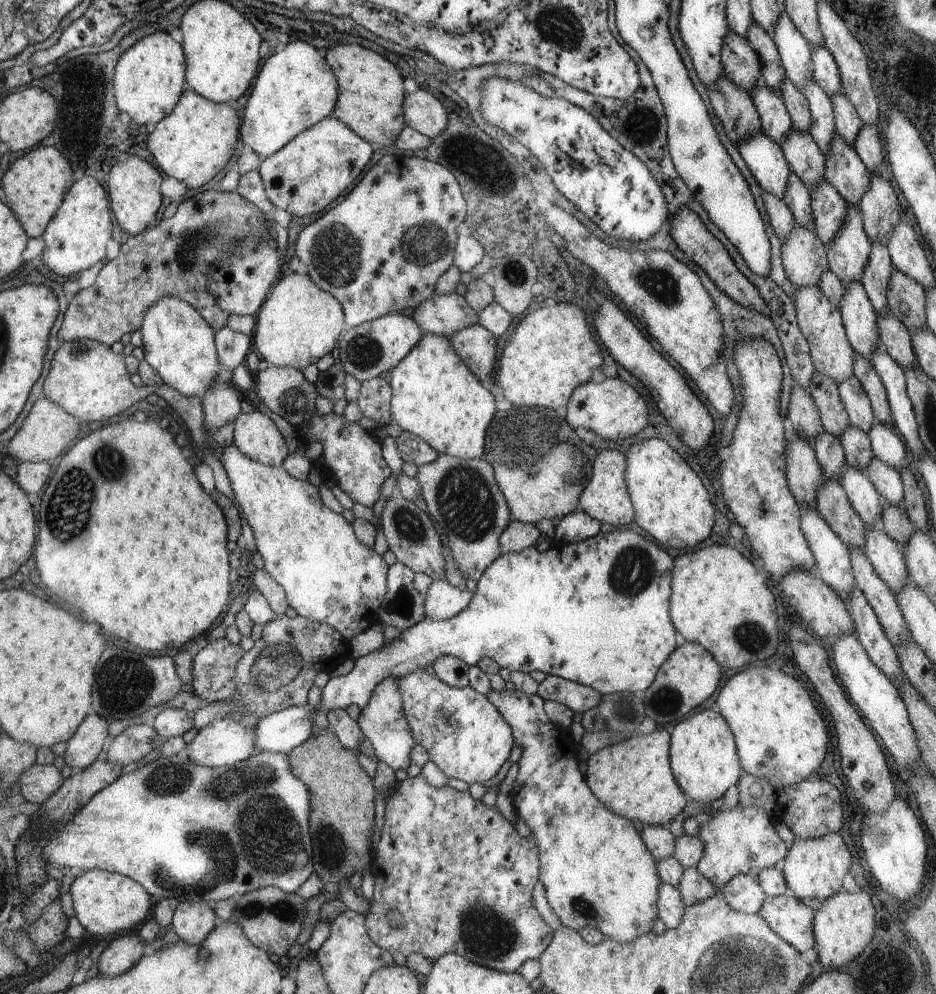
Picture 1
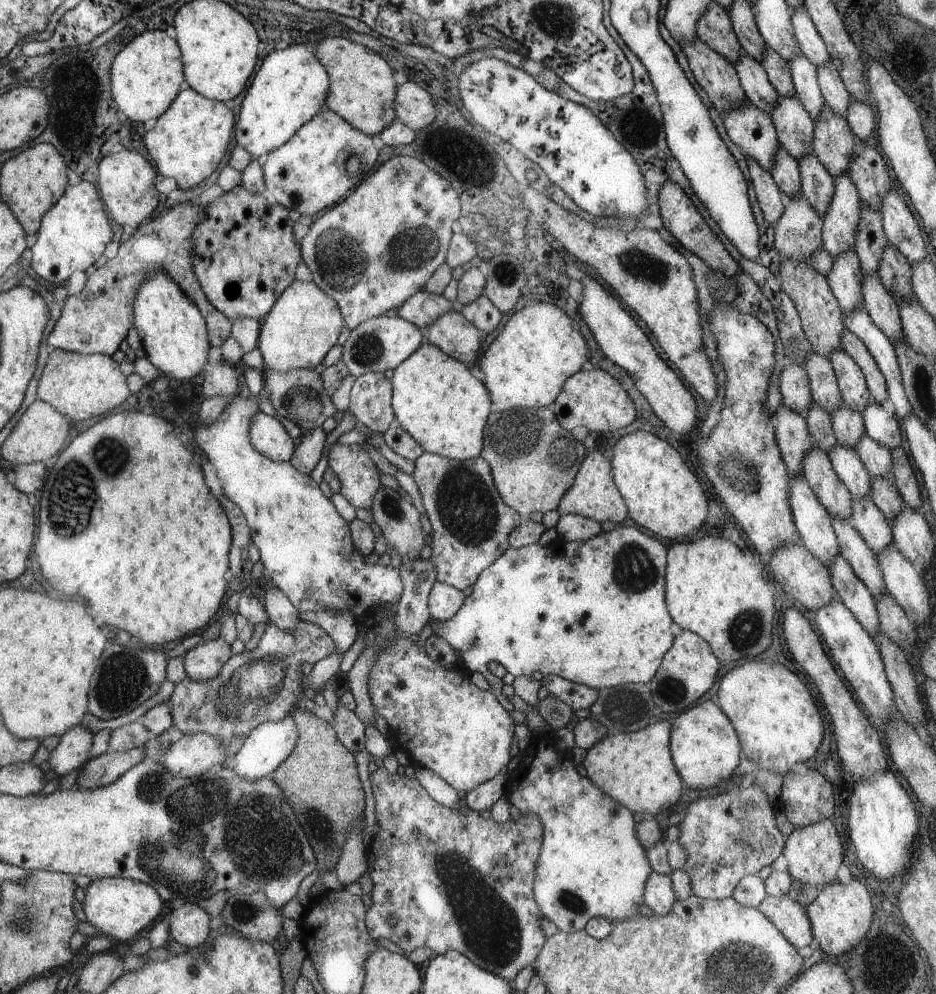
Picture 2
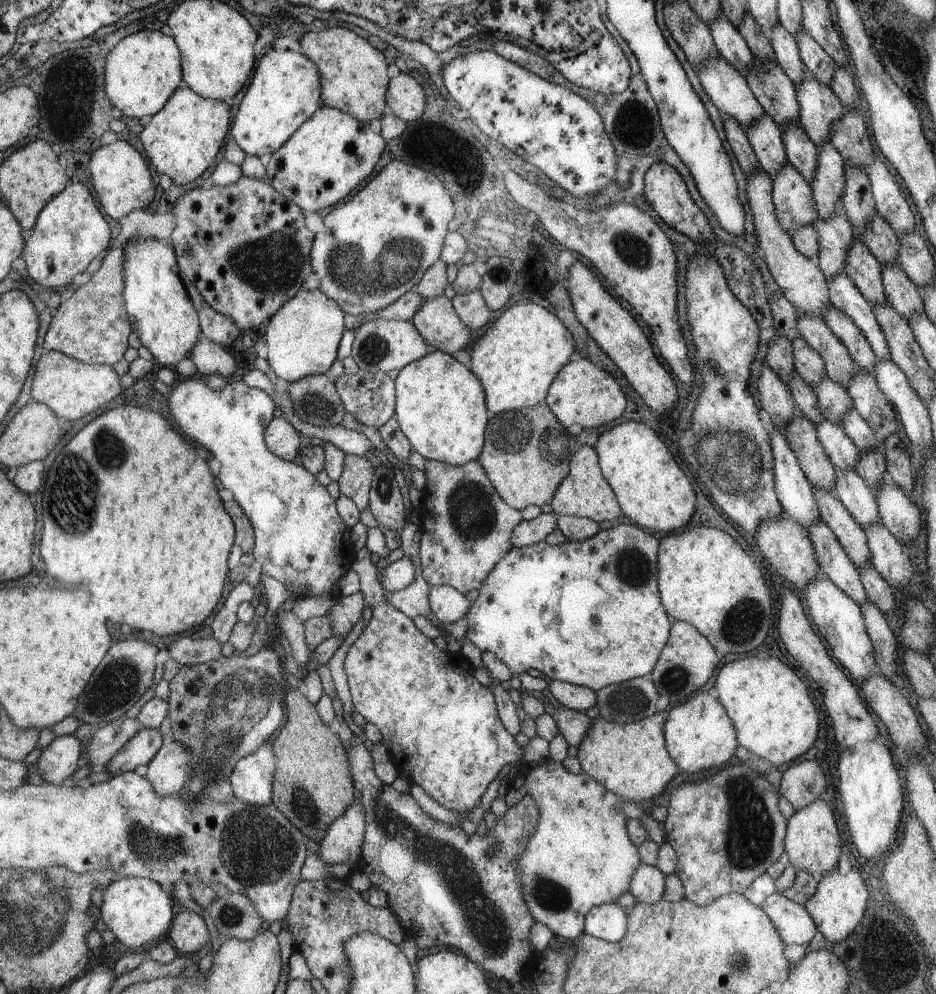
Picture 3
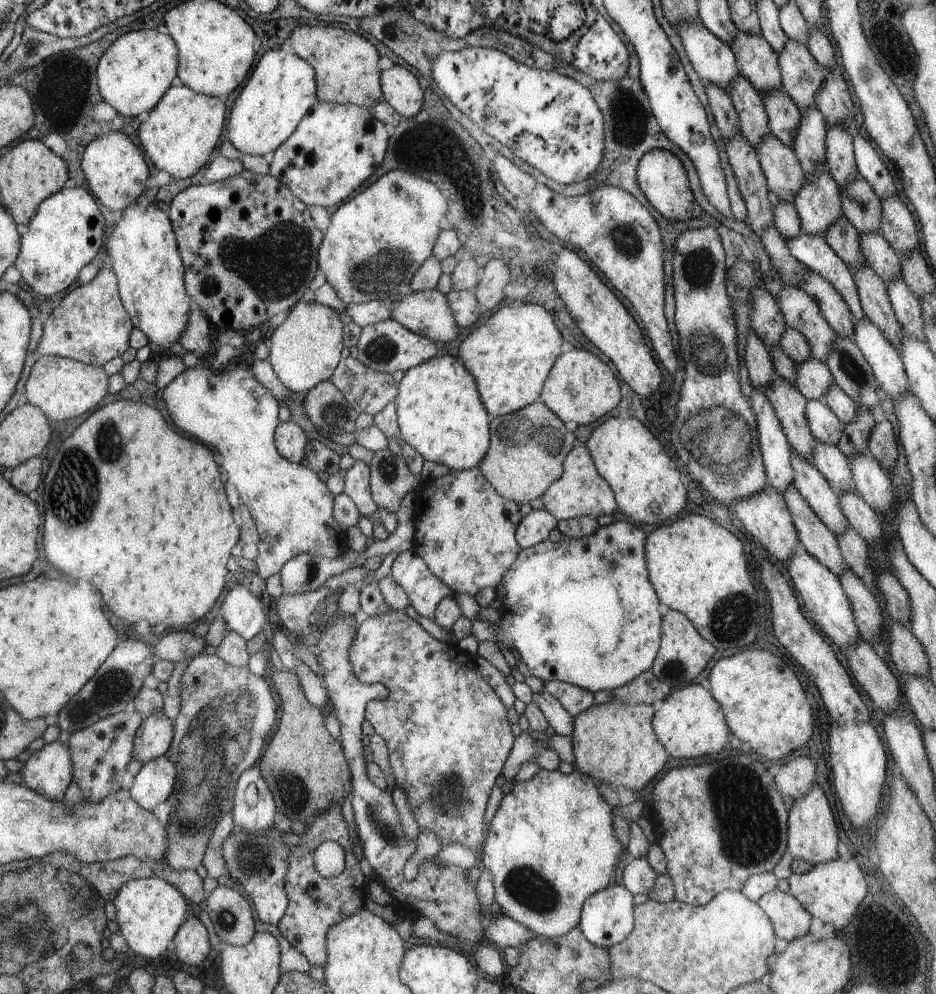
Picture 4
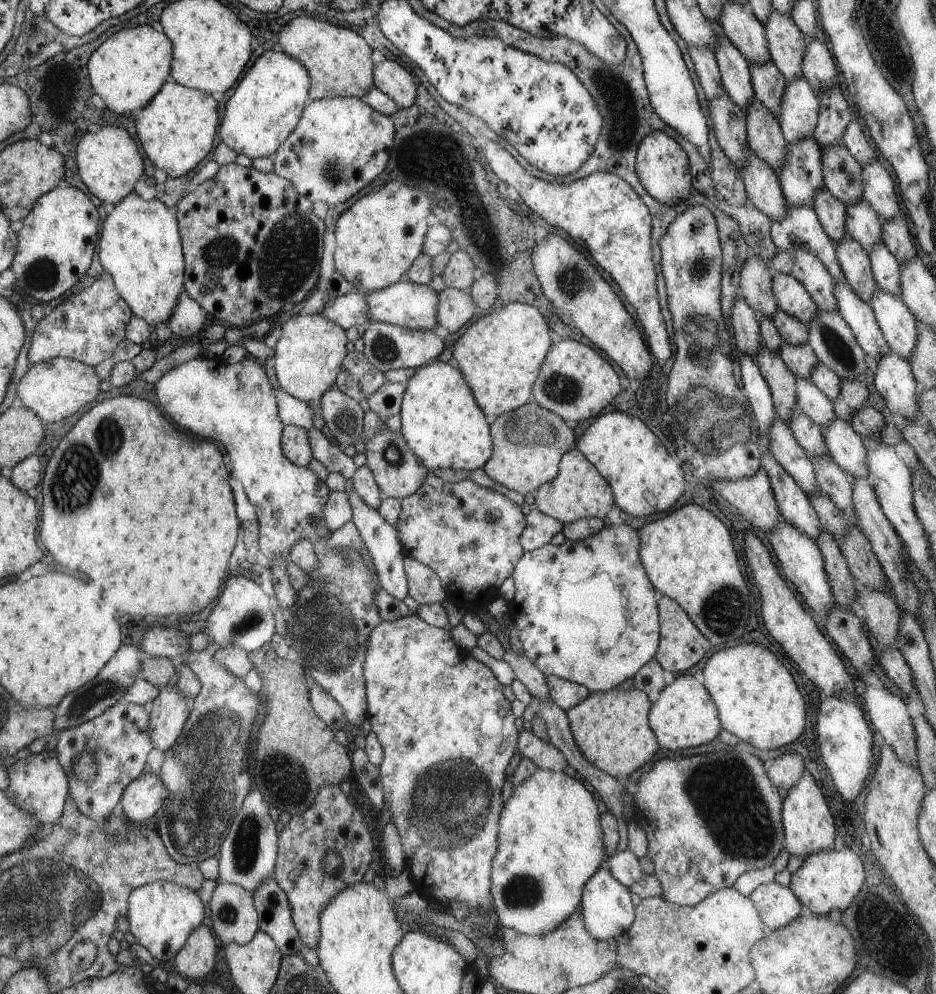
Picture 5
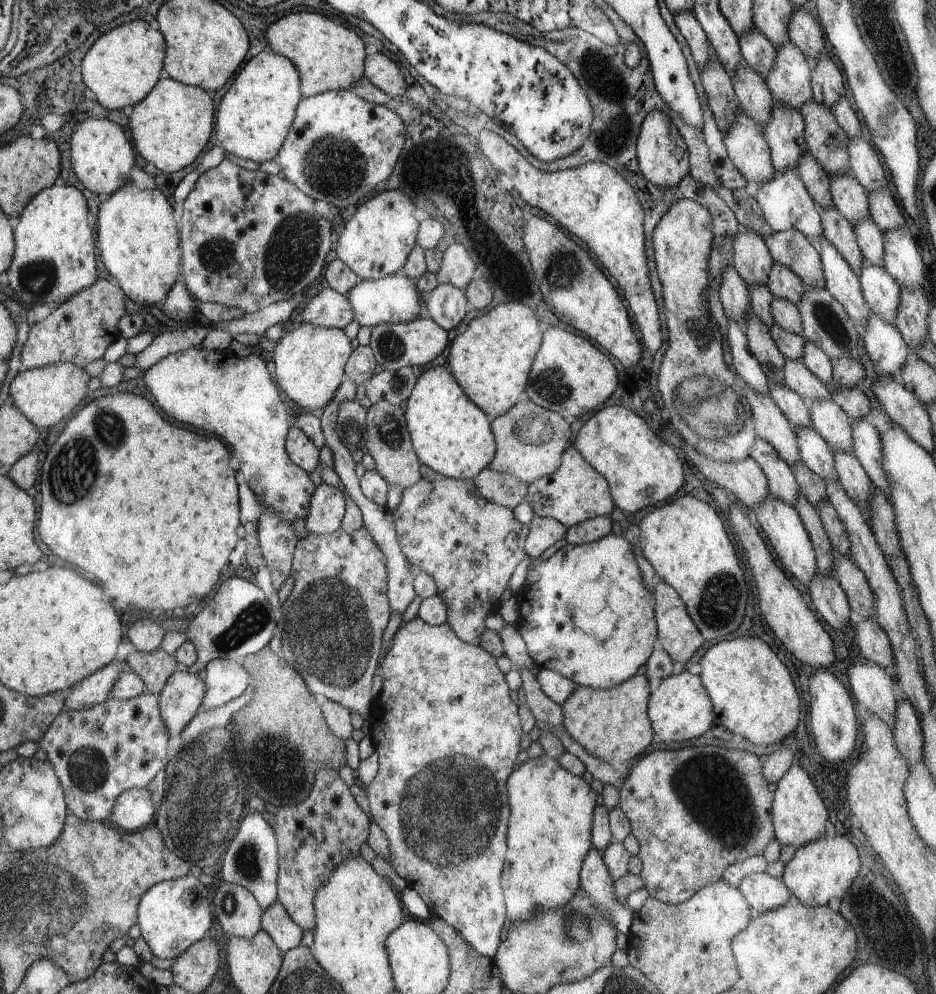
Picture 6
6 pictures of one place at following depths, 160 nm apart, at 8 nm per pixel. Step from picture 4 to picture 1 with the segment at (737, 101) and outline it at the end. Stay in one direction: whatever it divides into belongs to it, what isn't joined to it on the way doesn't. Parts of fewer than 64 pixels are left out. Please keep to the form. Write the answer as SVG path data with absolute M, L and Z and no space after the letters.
M792 172L783 201L793 214L795 224L798 227L813 230L814 215L811 207L810 190Z

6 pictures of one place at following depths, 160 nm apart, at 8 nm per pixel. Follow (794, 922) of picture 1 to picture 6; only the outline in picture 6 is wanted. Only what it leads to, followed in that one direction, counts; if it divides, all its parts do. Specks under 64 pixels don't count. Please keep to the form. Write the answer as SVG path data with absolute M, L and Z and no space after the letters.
M768 873L749 874L741 880L738 888L744 893L754 916L777 909L793 895L782 879Z

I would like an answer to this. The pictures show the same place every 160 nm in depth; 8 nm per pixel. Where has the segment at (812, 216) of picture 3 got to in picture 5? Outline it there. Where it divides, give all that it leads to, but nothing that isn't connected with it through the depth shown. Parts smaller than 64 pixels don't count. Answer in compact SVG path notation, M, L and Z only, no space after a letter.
M756 98L745 113L749 149L779 174L788 154L779 120Z

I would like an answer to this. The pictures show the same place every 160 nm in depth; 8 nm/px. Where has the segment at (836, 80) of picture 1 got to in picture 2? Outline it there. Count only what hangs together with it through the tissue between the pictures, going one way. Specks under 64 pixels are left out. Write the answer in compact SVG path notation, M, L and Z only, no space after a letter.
M802 8L792 12L794 36L803 55L817 68L830 63L831 58L826 43L816 30L807 10Z

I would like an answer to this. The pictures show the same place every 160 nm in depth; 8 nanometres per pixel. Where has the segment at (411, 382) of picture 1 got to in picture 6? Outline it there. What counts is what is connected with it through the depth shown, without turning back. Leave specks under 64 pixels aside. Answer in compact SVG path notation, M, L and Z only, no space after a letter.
M438 365L424 371L407 398L407 428L411 431L411 441L419 461L435 470L439 476L458 480L472 480L492 462L496 443L491 429L491 418L464 394L464 390L454 378L447 365Z

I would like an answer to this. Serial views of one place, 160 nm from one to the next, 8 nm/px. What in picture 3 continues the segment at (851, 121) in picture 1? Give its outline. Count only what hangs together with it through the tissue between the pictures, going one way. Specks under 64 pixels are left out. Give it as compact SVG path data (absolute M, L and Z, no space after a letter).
M805 30L794 38L808 72L820 81L820 84L830 87L837 69L832 57L824 52L824 49Z

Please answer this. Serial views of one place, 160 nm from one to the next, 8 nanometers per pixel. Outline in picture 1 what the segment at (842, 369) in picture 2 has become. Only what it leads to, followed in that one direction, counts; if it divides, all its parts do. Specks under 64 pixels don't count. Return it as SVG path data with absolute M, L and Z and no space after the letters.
M852 375L847 381L838 384L838 388L850 425L867 434L876 420L870 399L861 387L860 381Z

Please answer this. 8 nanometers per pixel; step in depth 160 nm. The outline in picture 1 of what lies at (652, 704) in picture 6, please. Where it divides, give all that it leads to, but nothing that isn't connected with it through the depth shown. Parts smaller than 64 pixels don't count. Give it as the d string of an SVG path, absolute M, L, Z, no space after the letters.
M715 708L682 719L669 729L671 771L678 786L690 800L707 805L724 796L731 786L737 786L738 779L744 772L740 766L735 738L724 717Z

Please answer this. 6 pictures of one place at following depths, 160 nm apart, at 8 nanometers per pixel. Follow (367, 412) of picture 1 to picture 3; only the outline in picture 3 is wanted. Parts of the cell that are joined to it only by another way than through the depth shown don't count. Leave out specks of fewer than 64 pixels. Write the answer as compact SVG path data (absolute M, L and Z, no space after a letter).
M344 373L336 390L345 410L364 426L379 429L395 416L395 380L386 373Z

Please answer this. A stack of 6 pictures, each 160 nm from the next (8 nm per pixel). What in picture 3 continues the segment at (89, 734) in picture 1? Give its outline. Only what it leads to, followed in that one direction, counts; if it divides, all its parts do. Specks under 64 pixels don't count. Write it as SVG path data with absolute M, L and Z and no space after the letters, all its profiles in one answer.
M76 735L59 736L43 749L37 762L38 773L44 782L58 786L64 778L77 771L80 752L82 748Z

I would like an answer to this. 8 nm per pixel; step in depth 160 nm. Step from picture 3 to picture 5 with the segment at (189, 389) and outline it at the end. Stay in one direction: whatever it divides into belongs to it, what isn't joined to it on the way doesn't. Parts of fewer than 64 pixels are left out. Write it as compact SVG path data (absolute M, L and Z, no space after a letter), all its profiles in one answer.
M200 355L170 370L154 386L160 406L180 428L186 428L202 439L215 440L224 447L232 464L233 477L243 484L248 500L257 508L260 555L265 559L267 567L272 566L275 559L288 562L292 547L302 539L308 539L314 544L317 540L331 536L330 527L323 517L323 508L330 490L311 468L295 465L283 453L281 436L284 424L276 410L274 388L254 358L228 362L223 358L207 359Z

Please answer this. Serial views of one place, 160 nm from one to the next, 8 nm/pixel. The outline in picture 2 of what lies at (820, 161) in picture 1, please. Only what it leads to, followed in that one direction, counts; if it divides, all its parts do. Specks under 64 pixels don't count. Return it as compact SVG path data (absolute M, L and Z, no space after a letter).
M796 96L778 97L772 113L779 146L798 162L813 154L815 120L805 111Z

